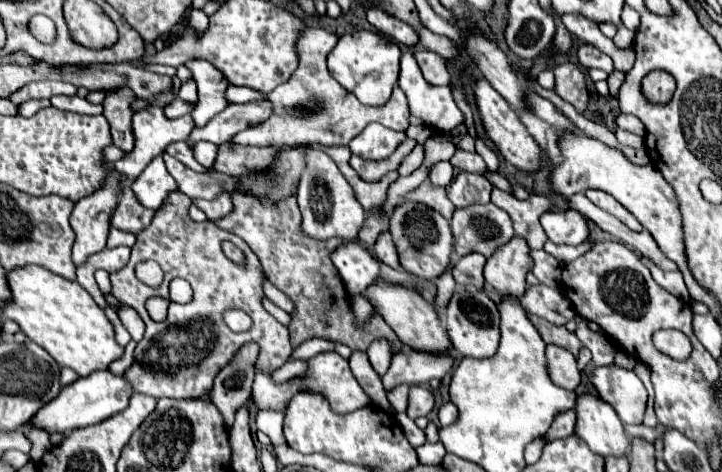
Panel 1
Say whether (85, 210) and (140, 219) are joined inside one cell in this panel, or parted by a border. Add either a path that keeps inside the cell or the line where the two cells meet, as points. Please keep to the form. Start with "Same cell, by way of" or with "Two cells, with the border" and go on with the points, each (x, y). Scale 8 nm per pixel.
Two cells, with the border (111, 228), (111, 218), (116, 207), (118, 207), (122, 193), (124, 193), (125, 188), (130, 187)

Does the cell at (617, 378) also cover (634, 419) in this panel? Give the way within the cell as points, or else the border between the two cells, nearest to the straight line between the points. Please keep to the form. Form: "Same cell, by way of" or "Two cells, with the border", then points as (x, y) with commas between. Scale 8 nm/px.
Same cell, by way of (625, 400)

